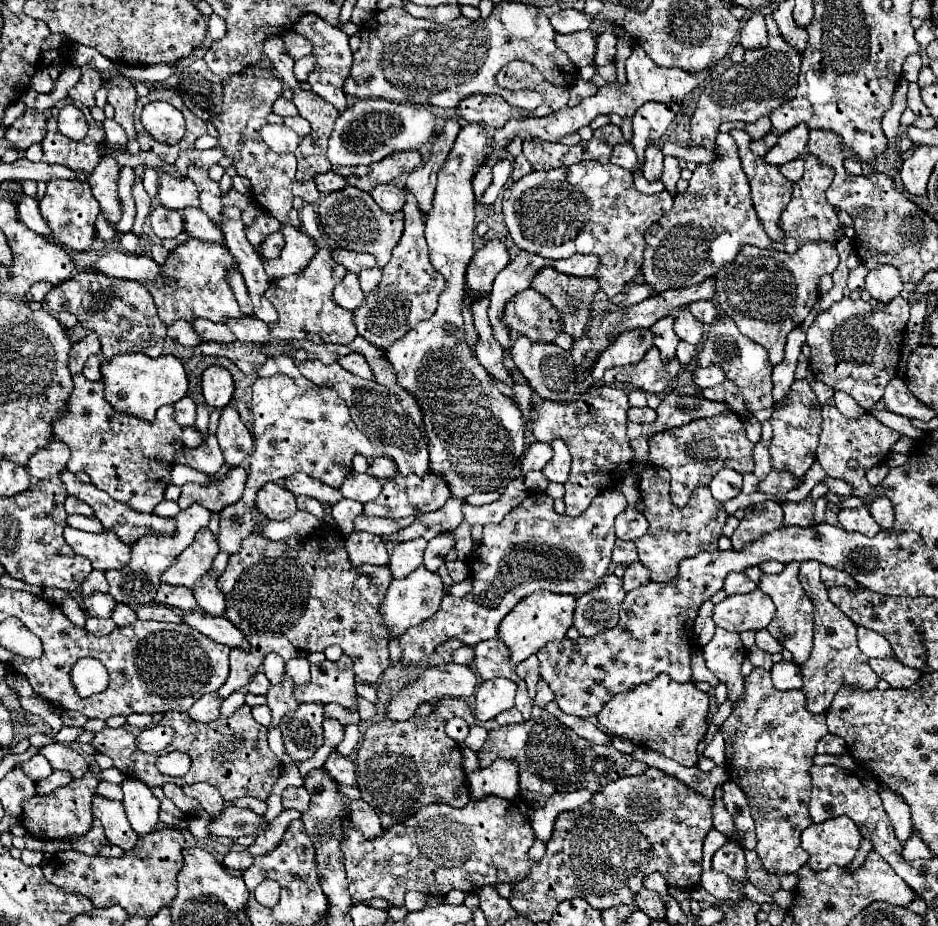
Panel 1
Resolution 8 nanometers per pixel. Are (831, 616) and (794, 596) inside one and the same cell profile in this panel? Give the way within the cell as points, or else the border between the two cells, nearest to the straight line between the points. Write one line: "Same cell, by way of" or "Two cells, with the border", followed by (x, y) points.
Two cells, with the border (800, 563), (798, 578), (802, 588), (804, 588), (804, 592), (806, 592), (806, 596), (812, 600), (815, 606), (813, 648), (811, 650)

